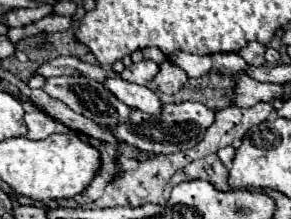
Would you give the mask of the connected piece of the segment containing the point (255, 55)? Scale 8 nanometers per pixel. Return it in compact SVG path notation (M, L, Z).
M250 42L250 46L246 46L246 50L240 52L242 58L246 58L246 62L250 66L264 66L266 60L264 60L264 52L266 52L266 46L260 44L260 42Z

